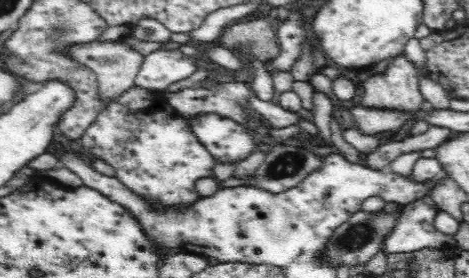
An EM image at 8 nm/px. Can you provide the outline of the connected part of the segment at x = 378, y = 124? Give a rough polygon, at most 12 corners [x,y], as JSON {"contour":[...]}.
{"contour":[[375,107],[349,109],[356,129],[376,136],[396,128],[406,115]]}

